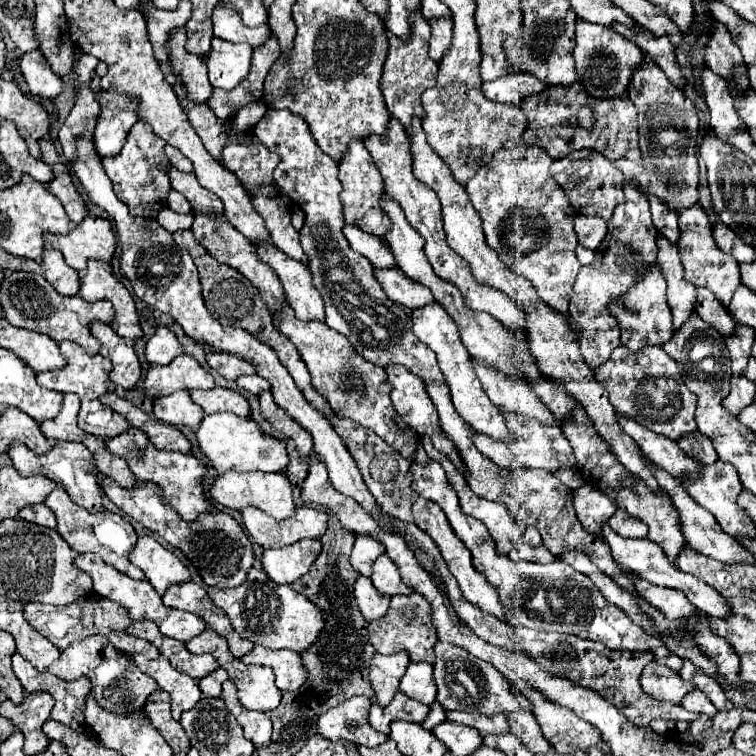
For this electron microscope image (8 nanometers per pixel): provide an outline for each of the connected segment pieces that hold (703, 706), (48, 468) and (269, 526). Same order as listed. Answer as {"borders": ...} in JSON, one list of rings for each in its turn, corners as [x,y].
{"borders":[[[[693,689],[691,693],[687,693],[681,701],[681,705],[687,709],[687,711],[693,711],[693,713],[699,713],[699,715],[715,715],[717,709],[713,707],[713,703],[699,691],[699,689]]],[[[61,441],[61,443],[55,443],[53,449],[47,453],[47,455],[31,455],[31,451],[27,451],[23,445],[15,443],[15,447],[11,447],[9,451],[9,457],[13,461],[13,467],[19,471],[19,475],[45,475],[47,479],[55,481],[57,485],[61,485],[69,497],[85,507],[87,511],[91,513],[101,513],[105,507],[103,507],[103,493],[101,493],[101,487],[99,487],[99,469],[95,467],[93,463],[93,453],[83,445],[83,443],[71,443],[71,441]]],[[[245,507],[241,511],[243,523],[253,537],[265,549],[281,549],[293,545],[305,537],[319,539],[327,531],[329,515],[311,507],[299,507],[291,519],[277,521],[255,507]]]]}

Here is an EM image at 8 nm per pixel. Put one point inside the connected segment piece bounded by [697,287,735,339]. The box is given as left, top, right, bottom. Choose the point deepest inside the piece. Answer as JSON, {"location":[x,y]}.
{"location":[710,310]}

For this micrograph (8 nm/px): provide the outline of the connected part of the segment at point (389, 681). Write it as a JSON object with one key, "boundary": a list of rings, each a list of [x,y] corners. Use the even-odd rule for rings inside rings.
{"boundary":[[[399,651],[393,655],[375,653],[373,671],[369,677],[371,677],[371,685],[375,689],[379,705],[389,705],[389,701],[395,697],[407,665],[409,665],[407,651]]]}

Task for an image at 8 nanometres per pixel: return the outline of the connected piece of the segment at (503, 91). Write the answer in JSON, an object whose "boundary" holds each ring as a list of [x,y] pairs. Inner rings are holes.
{"boundary":[[[513,73],[491,83],[483,83],[483,93],[487,99],[497,103],[515,103],[519,105],[525,97],[545,91],[549,85],[535,79],[531,73]]]}

